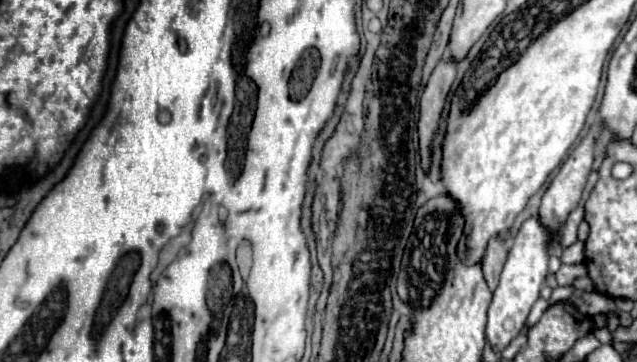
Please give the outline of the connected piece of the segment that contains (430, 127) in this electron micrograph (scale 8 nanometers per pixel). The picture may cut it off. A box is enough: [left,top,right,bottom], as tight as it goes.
[419,57,457,169]

